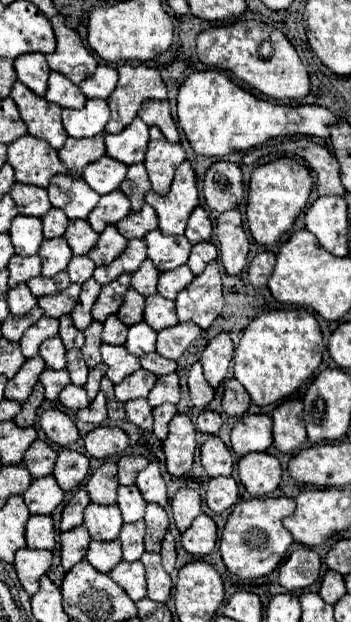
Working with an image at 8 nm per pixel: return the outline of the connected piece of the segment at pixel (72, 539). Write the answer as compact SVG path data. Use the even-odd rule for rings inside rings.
M84 526L72 528L70 532L60 534L60 546L62 546L62 566L68 572L76 562L80 562L86 556L86 548L90 544L90 534Z

